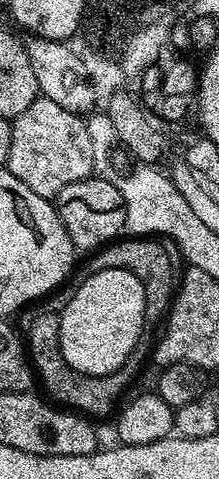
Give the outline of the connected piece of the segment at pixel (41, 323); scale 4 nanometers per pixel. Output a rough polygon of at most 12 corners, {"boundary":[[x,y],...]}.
{"boundary":[[43,310],[25,345],[52,403],[91,420],[116,413],[149,350],[140,344],[117,372],[69,368],[59,314]]}

